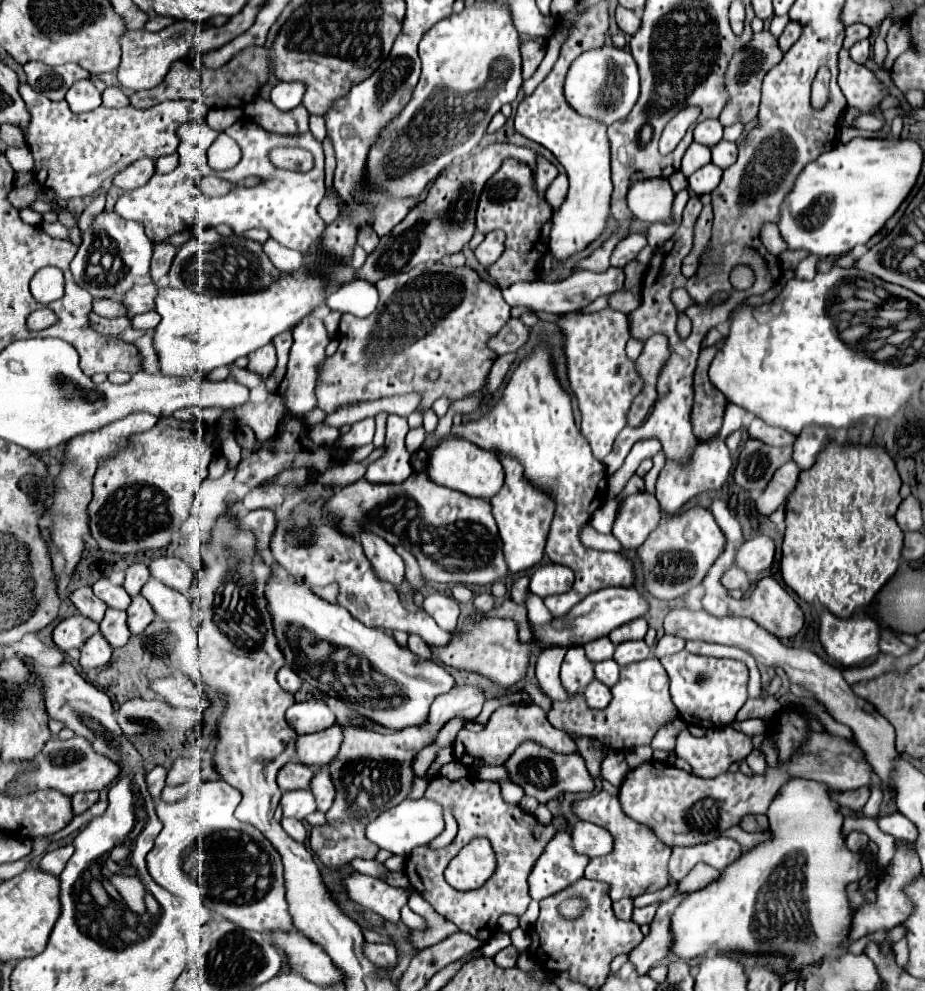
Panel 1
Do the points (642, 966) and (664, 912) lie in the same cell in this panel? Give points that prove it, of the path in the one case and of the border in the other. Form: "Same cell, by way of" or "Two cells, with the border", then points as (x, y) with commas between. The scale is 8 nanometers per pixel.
Same cell, by way of (646, 962)

